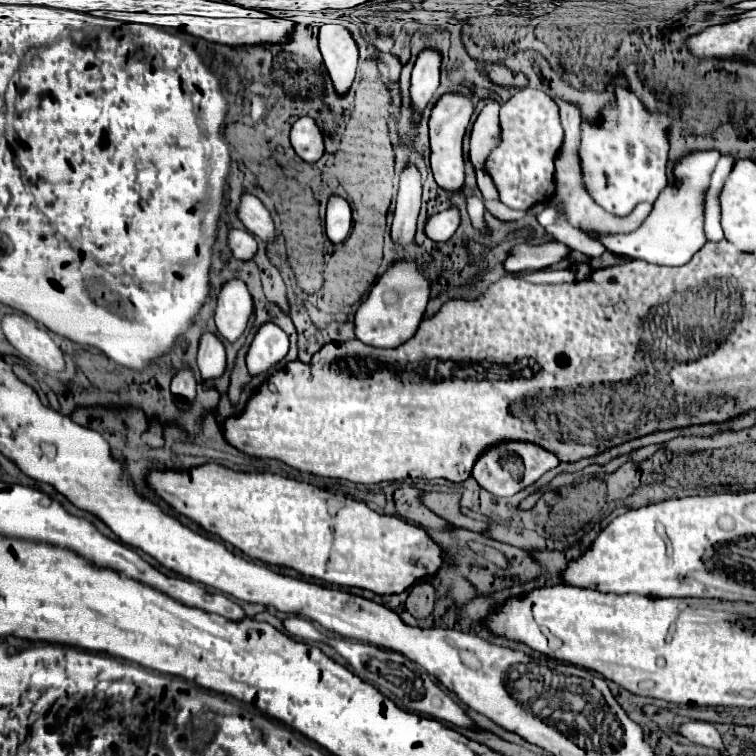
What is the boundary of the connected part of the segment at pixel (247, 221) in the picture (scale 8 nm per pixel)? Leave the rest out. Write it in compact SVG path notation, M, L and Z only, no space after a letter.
M246 192L240 196L238 218L246 226L246 230L252 232L254 236L260 236L266 242L274 238L274 224L272 224L270 212L264 208L264 204L256 196Z

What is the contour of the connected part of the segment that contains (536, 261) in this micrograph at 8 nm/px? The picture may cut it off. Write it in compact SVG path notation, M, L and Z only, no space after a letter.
M550 242L544 246L514 246L504 268L508 272L524 272L524 270L540 270L564 260L568 248L562 242Z

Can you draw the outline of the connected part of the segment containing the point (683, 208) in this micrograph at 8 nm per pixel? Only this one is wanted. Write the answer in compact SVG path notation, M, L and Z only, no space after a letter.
M694 152L690 156L684 156L674 164L674 176L676 184L666 186L660 198L656 200L652 214L644 220L644 224L630 232L630 234L612 234L612 236L594 236L600 240L606 250L618 254L618 256L630 259L646 260L660 266L680 266L686 264L704 244L704 198L708 192L710 176L716 168L716 162L720 160L720 152Z

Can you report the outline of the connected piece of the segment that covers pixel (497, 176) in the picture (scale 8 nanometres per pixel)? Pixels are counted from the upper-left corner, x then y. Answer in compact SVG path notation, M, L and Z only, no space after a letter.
M522 88L502 104L500 126L502 142L486 162L486 172L494 178L500 200L514 210L526 210L538 202L546 202L554 194L554 158L564 144L564 128L556 102L540 90Z

